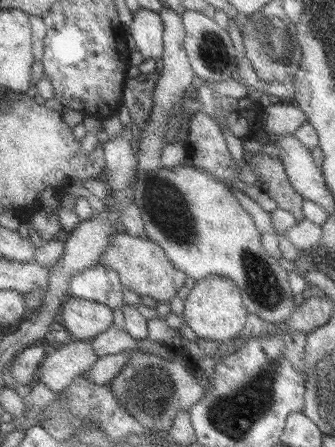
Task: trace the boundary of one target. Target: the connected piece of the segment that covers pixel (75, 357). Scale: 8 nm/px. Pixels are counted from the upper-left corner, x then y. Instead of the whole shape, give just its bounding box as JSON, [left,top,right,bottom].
[39,339,98,395]

